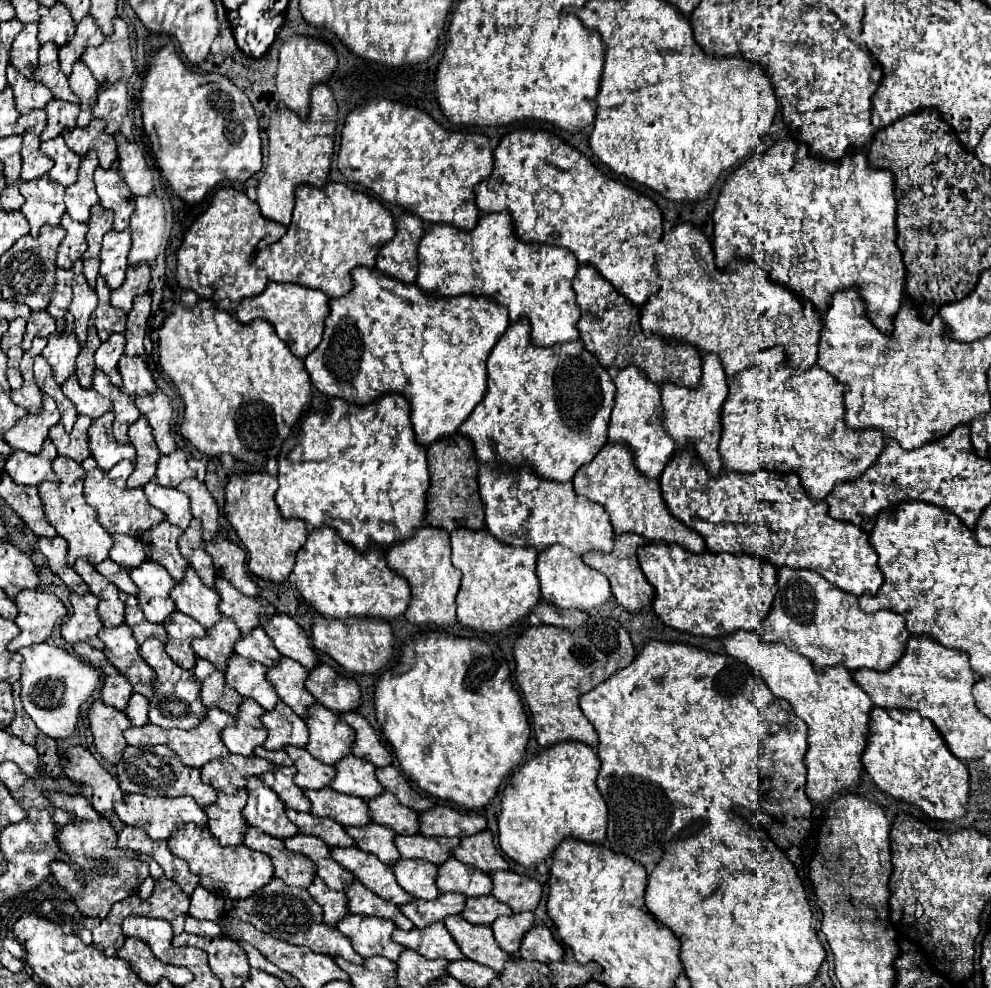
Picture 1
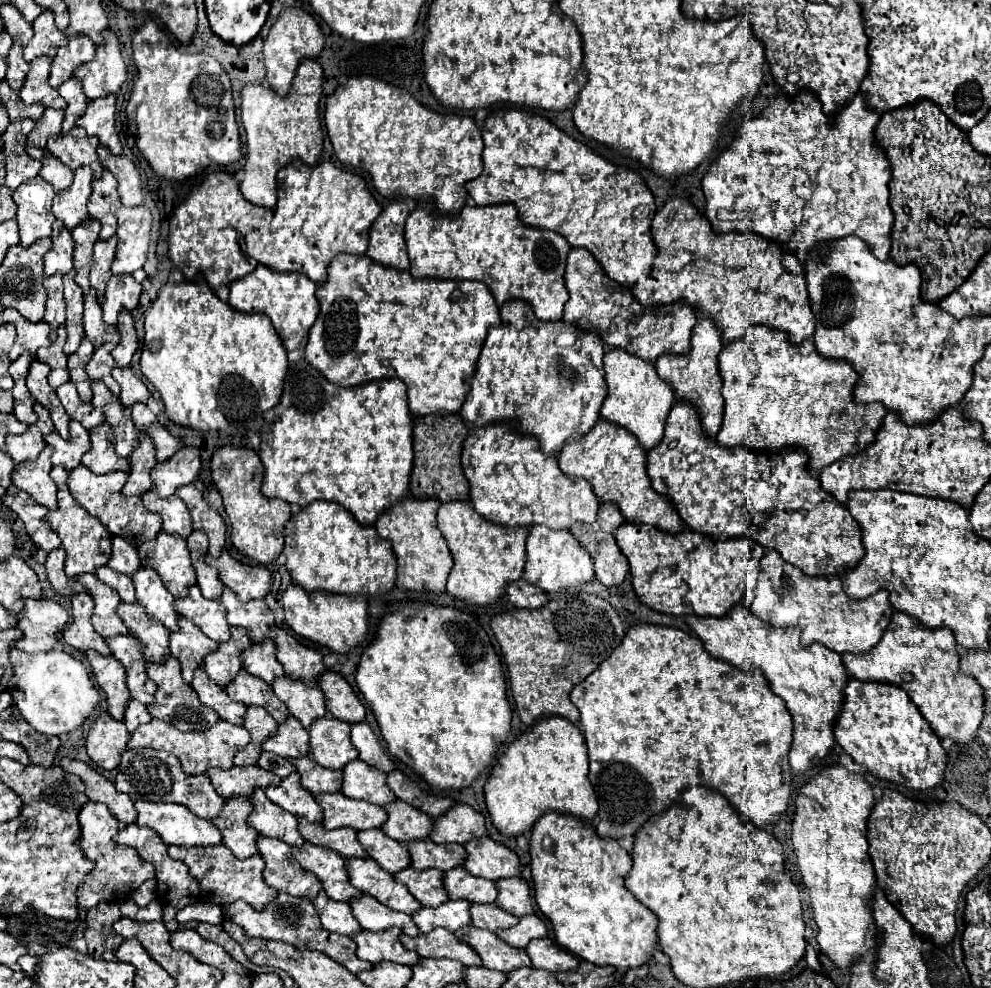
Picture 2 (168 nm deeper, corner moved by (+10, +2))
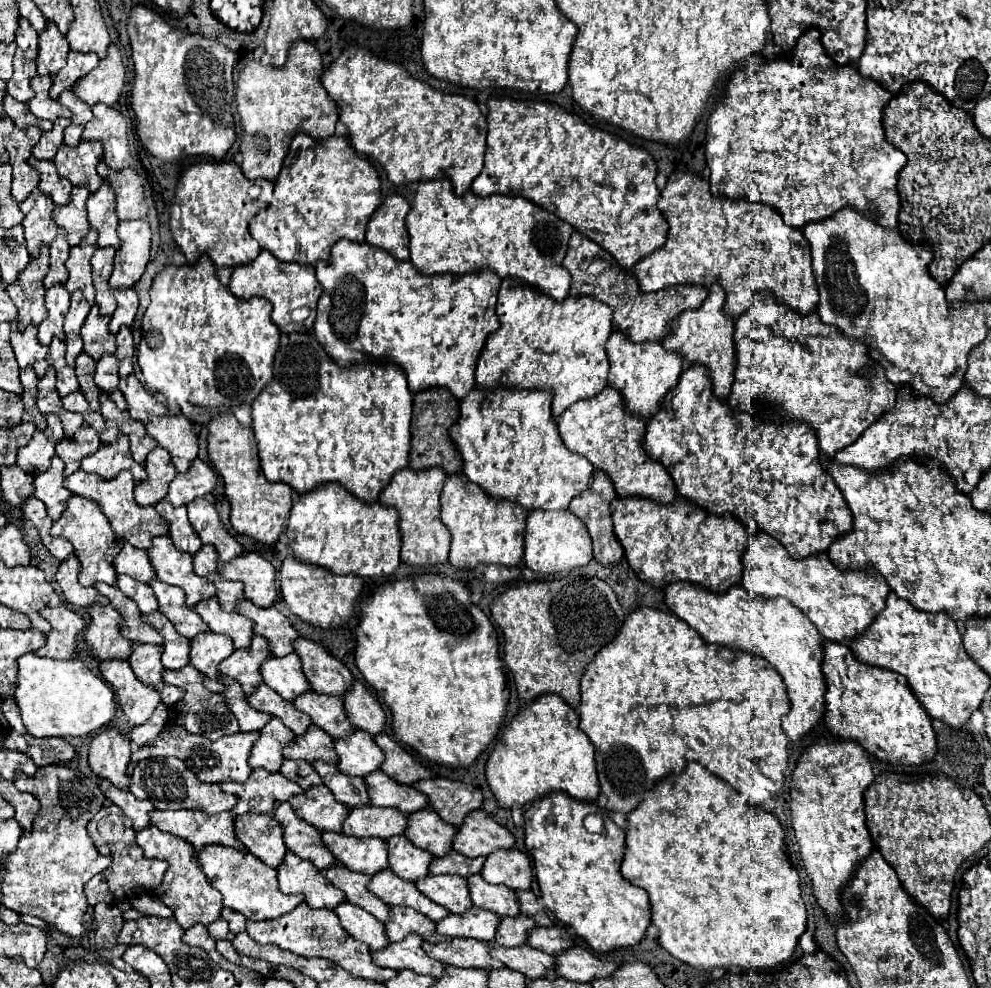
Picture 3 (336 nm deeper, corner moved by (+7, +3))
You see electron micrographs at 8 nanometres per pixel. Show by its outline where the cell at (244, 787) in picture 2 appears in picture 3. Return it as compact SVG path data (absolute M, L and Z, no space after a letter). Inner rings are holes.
M255 768L245 782L223 780L219 786L223 792L231 792L237 796L237 804L231 810L235 816L247 810L271 812L275 800L289 800L289 796L301 792L297 784L293 784L279 772L271 774L261 768Z

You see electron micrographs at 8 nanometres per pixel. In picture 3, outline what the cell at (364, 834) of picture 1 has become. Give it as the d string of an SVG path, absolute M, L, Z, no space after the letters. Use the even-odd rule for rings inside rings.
M391 836L387 842L389 848L389 868L403 880L415 882L429 874L429 862L433 856L421 848L415 848L405 836Z

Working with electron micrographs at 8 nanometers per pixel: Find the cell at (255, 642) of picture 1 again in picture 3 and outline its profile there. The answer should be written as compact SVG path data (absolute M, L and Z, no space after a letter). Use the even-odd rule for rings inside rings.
M295 652L281 658L269 656L261 664L261 676L263 676L263 682L273 690L277 690L279 696L285 700L293 700L305 690L309 690L307 678L303 676L303 670L301 670L299 656Z

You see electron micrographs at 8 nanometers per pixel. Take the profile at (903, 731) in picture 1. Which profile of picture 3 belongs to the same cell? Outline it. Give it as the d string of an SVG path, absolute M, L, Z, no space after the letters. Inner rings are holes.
M825 640L825 660L823 660L823 672L827 678L827 700L825 700L825 716L823 722L829 728L829 732L835 738L841 740L853 740L859 746L863 746L869 754L879 758L881 762L895 764L895 766L921 766L935 758L937 754L937 738L935 730L931 726L929 714L921 708L917 698L913 696L905 676L895 674L891 670L883 670L877 666L867 666L853 658L847 644L829 644Z

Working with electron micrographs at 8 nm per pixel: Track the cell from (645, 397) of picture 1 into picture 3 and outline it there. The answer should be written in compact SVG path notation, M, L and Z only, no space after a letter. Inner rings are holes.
M613 332L607 340L607 356L609 356L609 386L615 388L625 404L625 410L639 416L643 422L649 422L661 408L665 394L677 384L683 364L673 356L673 352L665 352L659 342L633 344L621 332Z

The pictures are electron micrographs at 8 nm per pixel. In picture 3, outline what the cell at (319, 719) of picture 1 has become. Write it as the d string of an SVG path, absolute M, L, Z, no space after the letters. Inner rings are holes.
M353 730L345 738L335 740L335 752L339 756L337 768L347 776L365 776L379 768L383 752L373 744L373 736L363 730Z

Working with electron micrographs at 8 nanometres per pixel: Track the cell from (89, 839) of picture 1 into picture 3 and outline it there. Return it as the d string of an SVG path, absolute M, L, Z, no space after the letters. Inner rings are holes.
M103 806L103 808L89 820L89 824L87 824L87 832L89 832L89 836L93 838L95 848L97 848L101 854L113 858L111 866L109 866L105 872L101 872L99 876L91 878L91 880L85 884L85 896L87 896L87 904L89 904L89 906L95 906L95 904L99 904L99 902L117 904L117 902L121 902L121 900L133 900L133 898L137 898L137 896L141 896L141 894L149 894L149 892L153 892L153 890L161 884L161 878L163 878L165 868L167 868L167 864L165 864L163 860L147 860L147 858L143 856L141 848L137 848L137 844L135 844L135 848L127 848L125 842L105 844L105 842L101 840L99 832L97 832L97 822L99 822L103 816L107 816L107 814L117 814L117 812L119 812L117 806Z

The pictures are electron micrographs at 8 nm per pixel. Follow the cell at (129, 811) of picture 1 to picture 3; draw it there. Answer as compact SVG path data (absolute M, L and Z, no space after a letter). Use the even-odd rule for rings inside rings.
M153 810L151 824L161 832L175 834L195 850L201 850L207 844L221 844L241 850L241 844L233 832L233 814L225 812L221 816L205 816L197 810Z

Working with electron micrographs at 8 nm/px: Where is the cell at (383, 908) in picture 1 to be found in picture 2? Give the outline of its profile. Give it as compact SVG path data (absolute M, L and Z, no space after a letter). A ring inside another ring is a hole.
M362 895L360 899L350 901L350 905L352 905L352 911L354 911L354 917L360 921L360 925L366 931L378 933L378 931L386 931L390 927L400 927L410 937L422 935L420 929L414 925L410 915L394 911L394 909L382 905L378 899L370 897L370 895Z

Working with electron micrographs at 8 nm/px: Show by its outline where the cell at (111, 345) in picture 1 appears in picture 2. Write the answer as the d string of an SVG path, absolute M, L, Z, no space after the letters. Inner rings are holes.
M106 343L106 345L98 347L98 349L94 351L90 363L86 365L86 373L88 373L88 377L90 377L92 381L104 381L106 387L108 387L114 395L118 395L118 393L120 393L120 385L118 385L118 383L112 379L112 375L110 375L110 371L114 369L114 359L112 359L112 353L110 353L112 349L114 349L112 343Z

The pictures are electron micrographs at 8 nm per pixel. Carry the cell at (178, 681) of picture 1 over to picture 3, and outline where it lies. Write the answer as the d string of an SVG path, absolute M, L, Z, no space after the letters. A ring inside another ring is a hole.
M187 664L181 670L165 670L163 672L163 680L167 684L173 684L181 690L185 690L187 694L173 706L169 706L169 722L183 726L185 730L189 730L191 734L199 734L199 736L207 736L209 740L219 740L225 734L233 734L239 730L237 718L233 716L233 712L227 708L227 704L223 702L223 698L215 692L209 692L203 686L203 676L199 676L199 672Z

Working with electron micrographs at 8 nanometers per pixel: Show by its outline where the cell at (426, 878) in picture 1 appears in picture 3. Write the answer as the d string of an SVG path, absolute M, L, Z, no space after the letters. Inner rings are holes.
M425 876L425 880L417 880L415 886L421 894L425 894L453 914L463 914L471 906L469 890L465 878L461 876Z

